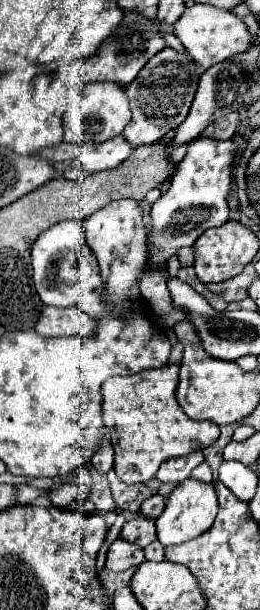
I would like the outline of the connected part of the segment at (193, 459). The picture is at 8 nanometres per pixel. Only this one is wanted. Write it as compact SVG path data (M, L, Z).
M201 450L191 452L191 454L183 456L183 458L169 458L167 462L163 462L163 466L159 468L159 474L155 474L155 478L161 480L161 482L179 484L185 478L189 478L191 476L191 470L195 466L199 466L203 460L205 460L205 456L203 456Z

